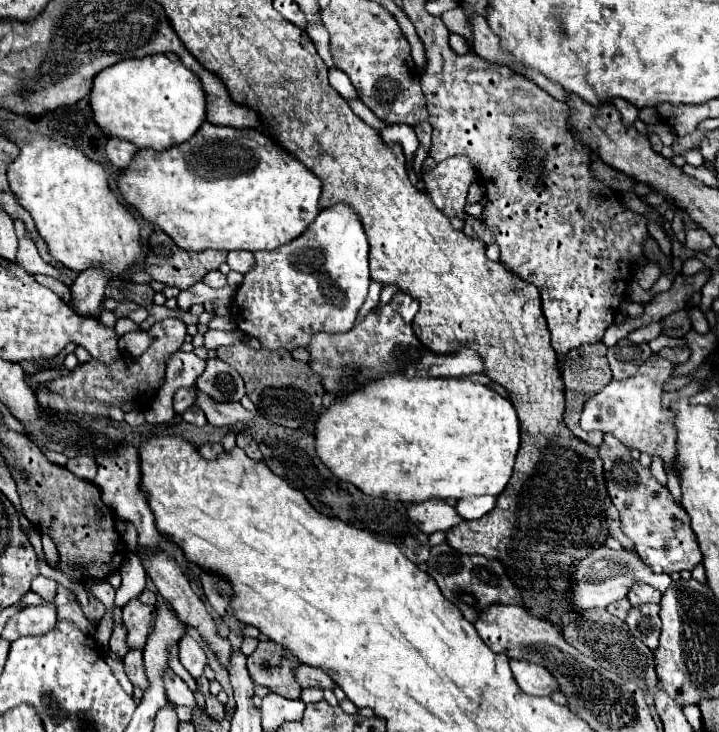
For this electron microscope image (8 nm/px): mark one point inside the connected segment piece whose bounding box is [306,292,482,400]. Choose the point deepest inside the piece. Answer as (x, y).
(383, 344)

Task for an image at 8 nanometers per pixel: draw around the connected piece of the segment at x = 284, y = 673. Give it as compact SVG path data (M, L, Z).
M262 640L258 648L248 656L248 672L252 680L292 700L300 698L302 694L302 686L296 682L294 676L294 670L300 664L302 662L294 658L292 652L284 650L272 640Z

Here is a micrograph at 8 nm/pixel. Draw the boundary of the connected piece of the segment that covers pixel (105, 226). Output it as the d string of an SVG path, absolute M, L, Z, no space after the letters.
M38 134L28 146L22 146L18 158L8 166L8 182L18 202L34 218L50 254L70 270L80 272L102 264L116 276L124 276L140 258L136 218L110 190L102 164L92 162L78 148L66 146L48 134Z

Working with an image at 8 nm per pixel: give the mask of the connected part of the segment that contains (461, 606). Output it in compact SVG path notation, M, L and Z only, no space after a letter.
M438 544L430 550L428 574L436 580L442 594L462 612L468 622L476 622L480 612L488 610L494 604L512 604L524 606L520 598L520 588L508 578L506 568L498 560L488 560L478 554L458 554L448 544Z

